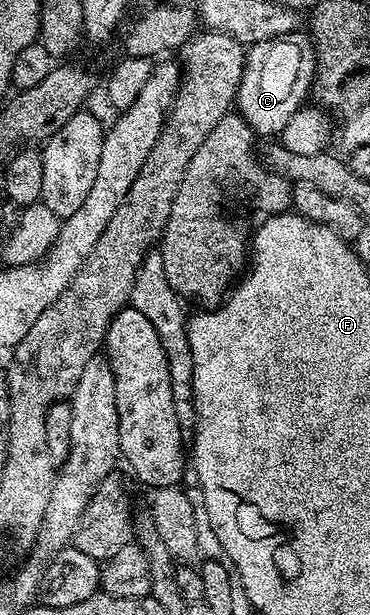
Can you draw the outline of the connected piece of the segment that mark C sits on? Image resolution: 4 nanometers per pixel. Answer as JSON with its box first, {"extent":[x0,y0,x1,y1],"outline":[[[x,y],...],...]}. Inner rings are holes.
{"extent":[235,31,317,138],"outline":[[[294,31],[282,37],[267,39],[248,46],[243,67],[243,79],[239,83],[235,109],[241,114],[241,118],[253,128],[253,132],[258,138],[276,138],[283,131],[283,127],[287,127],[287,123],[291,123],[291,117],[297,110],[302,108],[304,97],[310,96],[313,77],[317,74],[317,53],[313,50],[312,40],[304,32],[302,33]]]}

